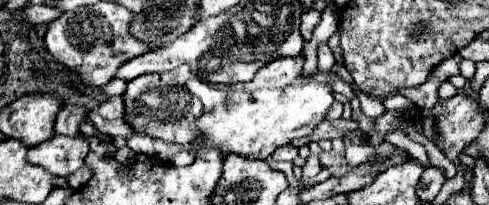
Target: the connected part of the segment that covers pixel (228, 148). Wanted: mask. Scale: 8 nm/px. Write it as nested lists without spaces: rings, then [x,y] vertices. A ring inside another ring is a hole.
[[[197,78],[187,82],[187,90],[205,106],[205,112],[195,122],[201,134],[207,138],[207,148],[217,148],[223,154],[241,154],[247,158],[265,160],[275,148],[289,144],[293,138],[301,138],[313,132],[313,128],[325,120],[331,104],[335,102],[333,90],[317,82],[315,78],[297,80],[291,86],[275,90],[221,90]]]

